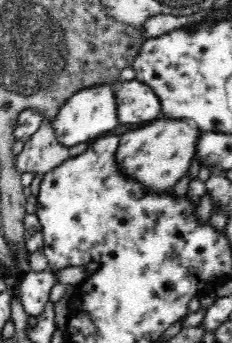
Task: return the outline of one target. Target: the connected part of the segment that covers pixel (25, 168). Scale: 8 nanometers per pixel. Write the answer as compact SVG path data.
M46 118L39 132L36 132L16 158L16 169L20 174L32 173L38 176L51 172L71 158L68 148L58 142L51 120Z

